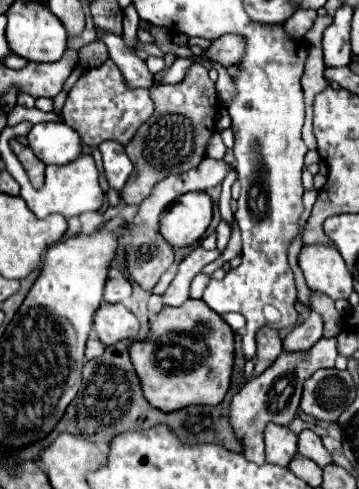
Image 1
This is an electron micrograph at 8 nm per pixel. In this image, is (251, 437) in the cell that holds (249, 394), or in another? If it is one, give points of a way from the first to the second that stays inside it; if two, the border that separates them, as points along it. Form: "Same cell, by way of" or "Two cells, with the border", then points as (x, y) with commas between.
Same cell, by way of (249, 435)

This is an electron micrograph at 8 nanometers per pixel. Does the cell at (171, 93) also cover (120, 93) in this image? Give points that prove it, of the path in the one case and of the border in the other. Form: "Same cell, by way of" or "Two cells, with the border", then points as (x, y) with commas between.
Two cells, with the border (125, 147), (128, 146), (134, 140), (135, 134), (139, 131), (139, 128), (153, 115), (155, 105), (150, 95), (150, 89)

